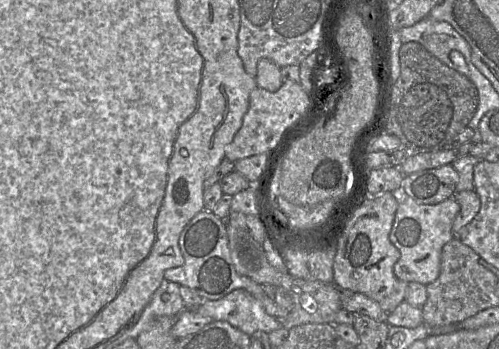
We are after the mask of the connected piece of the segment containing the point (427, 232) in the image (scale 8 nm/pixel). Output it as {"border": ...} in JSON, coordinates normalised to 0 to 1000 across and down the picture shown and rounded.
{"border":[[[800,550],[800,587],[780,670],[782,691],[802,719],[802,739],[788,768],[796,797],[850,817],[878,797],[886,711],[910,682],[906,645],[920,605],[922,587],[910,567],[898,567],[876,585],[850,585]]]}

